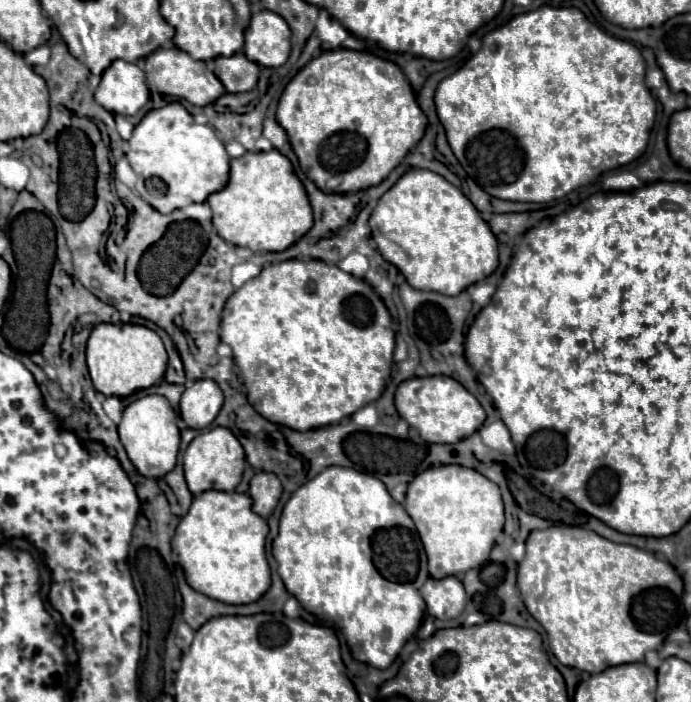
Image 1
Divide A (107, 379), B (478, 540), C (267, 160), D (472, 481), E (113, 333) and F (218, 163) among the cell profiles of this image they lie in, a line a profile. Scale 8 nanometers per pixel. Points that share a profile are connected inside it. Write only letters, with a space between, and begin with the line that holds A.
A E
B D
C
F

